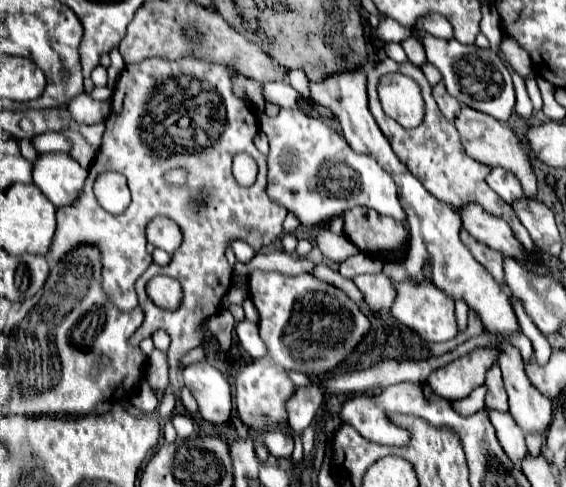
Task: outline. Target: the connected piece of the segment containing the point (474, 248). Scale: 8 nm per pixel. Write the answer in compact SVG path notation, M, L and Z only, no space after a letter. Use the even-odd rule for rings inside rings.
M461 228L461 232L459 232L459 238L461 238L461 242L471 250L473 258L475 258L501 286L505 286L505 280L503 280L503 254L497 252L497 250L493 250L493 248L487 248L485 244L479 244L479 242L477 242L467 230L463 230L463 228Z

